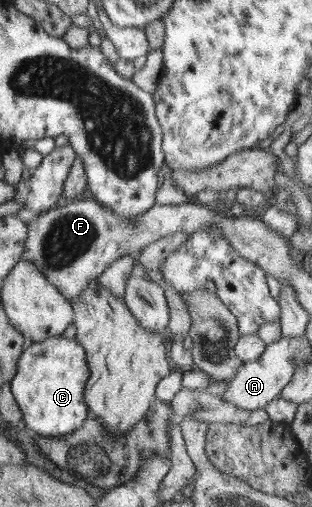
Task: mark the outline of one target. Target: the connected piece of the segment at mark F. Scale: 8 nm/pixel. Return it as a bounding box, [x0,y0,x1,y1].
[21,197,190,302]

